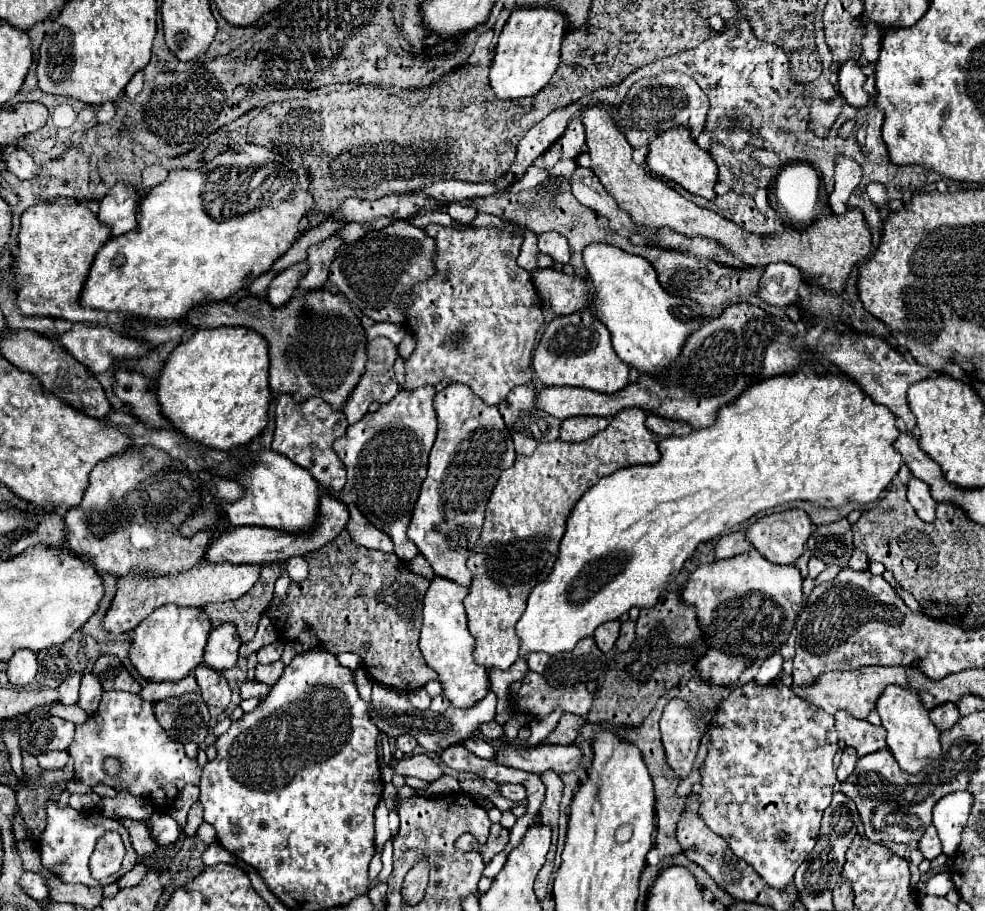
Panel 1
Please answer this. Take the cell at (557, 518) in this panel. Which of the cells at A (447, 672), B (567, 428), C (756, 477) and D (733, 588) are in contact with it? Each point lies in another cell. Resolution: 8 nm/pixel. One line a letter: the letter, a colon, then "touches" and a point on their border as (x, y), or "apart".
A: touches (470, 632)
B: touches (585, 439)
C: touches (596, 483)
D: apart

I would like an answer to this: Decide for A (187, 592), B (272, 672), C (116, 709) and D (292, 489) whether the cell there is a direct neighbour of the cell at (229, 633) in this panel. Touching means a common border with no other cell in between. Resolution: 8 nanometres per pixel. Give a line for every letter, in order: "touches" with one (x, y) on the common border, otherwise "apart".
A: apart
B: apart
C: apart
D: apart

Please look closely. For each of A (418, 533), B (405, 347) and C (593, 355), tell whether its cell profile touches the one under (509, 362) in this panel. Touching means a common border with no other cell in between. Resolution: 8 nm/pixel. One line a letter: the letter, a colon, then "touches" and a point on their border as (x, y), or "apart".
A: touches (471, 390)
B: touches (415, 342)
C: touches (531, 362)

